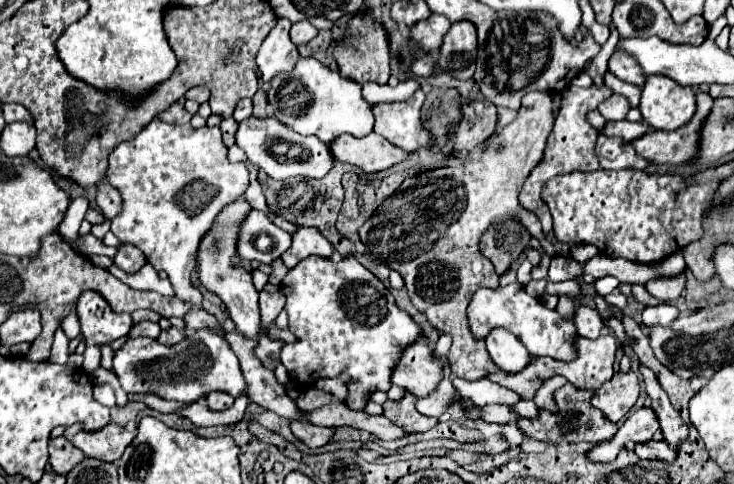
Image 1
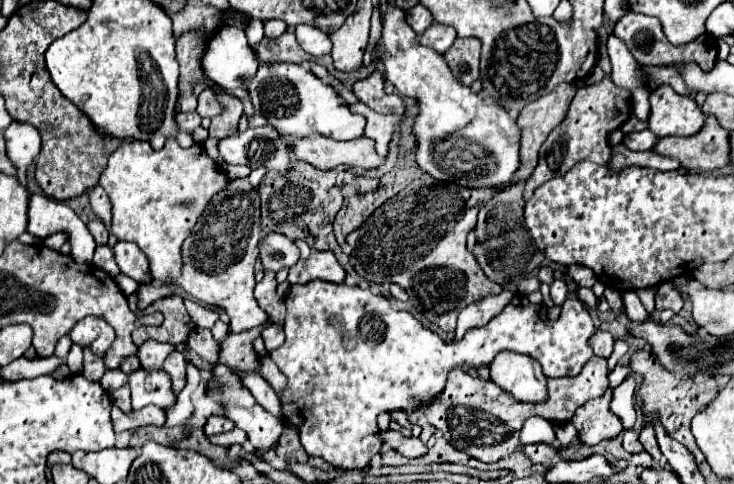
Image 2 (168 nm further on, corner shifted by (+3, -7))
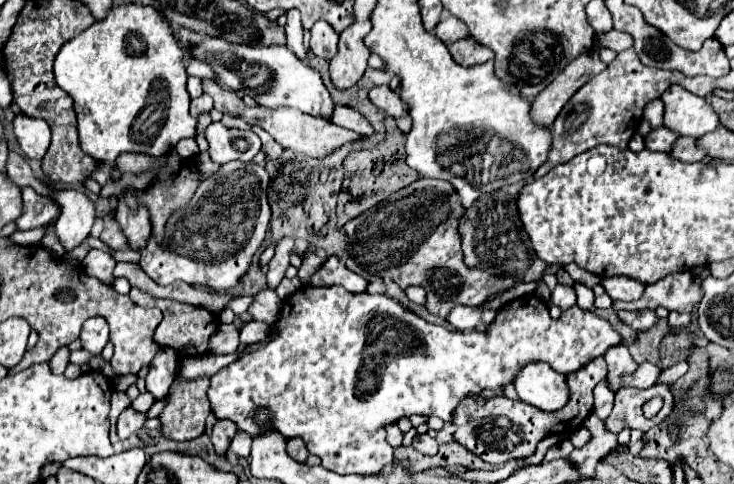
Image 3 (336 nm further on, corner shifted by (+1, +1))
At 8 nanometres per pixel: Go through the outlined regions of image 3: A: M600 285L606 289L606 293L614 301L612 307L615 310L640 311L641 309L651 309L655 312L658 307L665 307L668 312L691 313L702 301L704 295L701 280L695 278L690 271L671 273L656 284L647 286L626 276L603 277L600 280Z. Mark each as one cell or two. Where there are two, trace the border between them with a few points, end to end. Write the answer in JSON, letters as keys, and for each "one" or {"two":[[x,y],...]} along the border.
{"A":{"two":[[645,286],[637,298],[628,301],[616,300],[614,302]]}}

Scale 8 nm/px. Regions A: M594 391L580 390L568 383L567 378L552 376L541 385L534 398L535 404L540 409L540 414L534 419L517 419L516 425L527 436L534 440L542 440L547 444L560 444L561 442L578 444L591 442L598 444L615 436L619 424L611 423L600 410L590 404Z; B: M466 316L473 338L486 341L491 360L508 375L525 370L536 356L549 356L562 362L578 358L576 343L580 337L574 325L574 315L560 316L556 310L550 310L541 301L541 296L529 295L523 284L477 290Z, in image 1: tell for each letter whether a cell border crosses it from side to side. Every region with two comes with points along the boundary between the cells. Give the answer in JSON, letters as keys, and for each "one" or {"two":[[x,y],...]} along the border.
{"A":{"two":[[568,383],[554,393],[553,399],[558,408],[556,413],[546,409],[540,410]]},"B":{"two":[[486,340],[486,336],[492,329],[504,327],[523,344],[533,357]]}}

